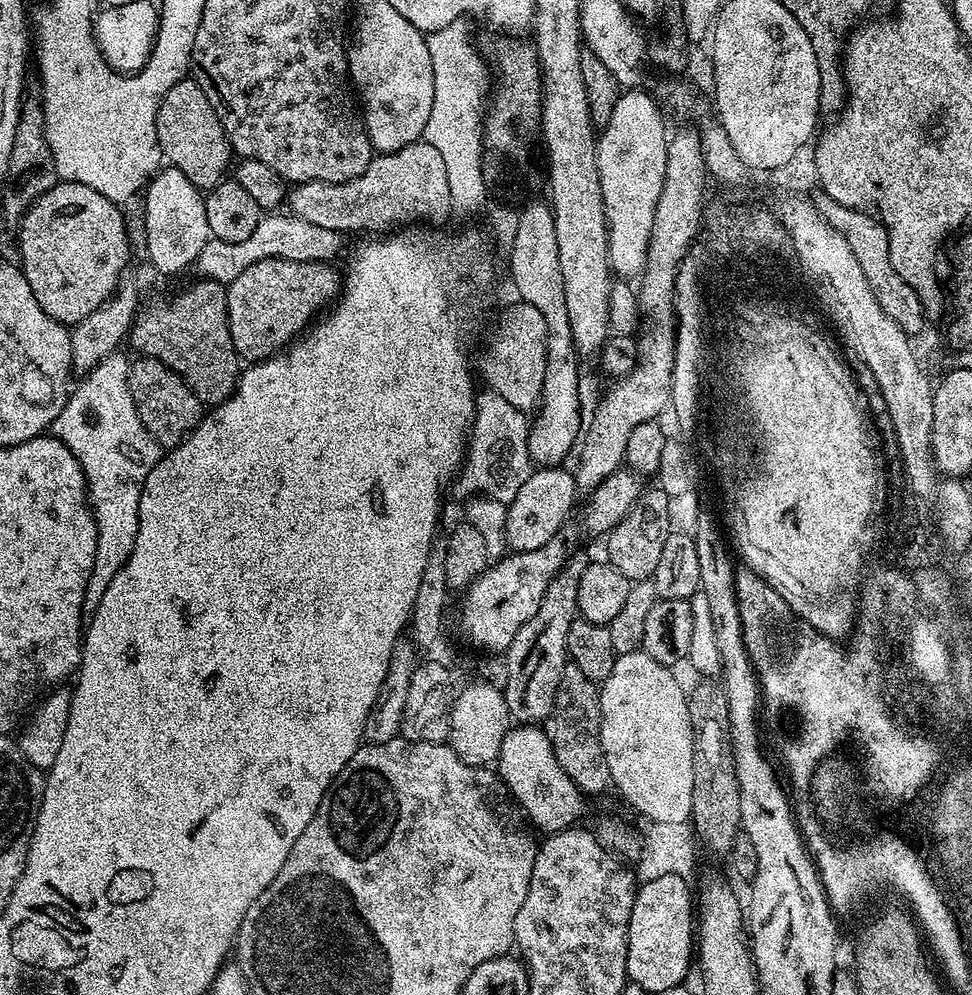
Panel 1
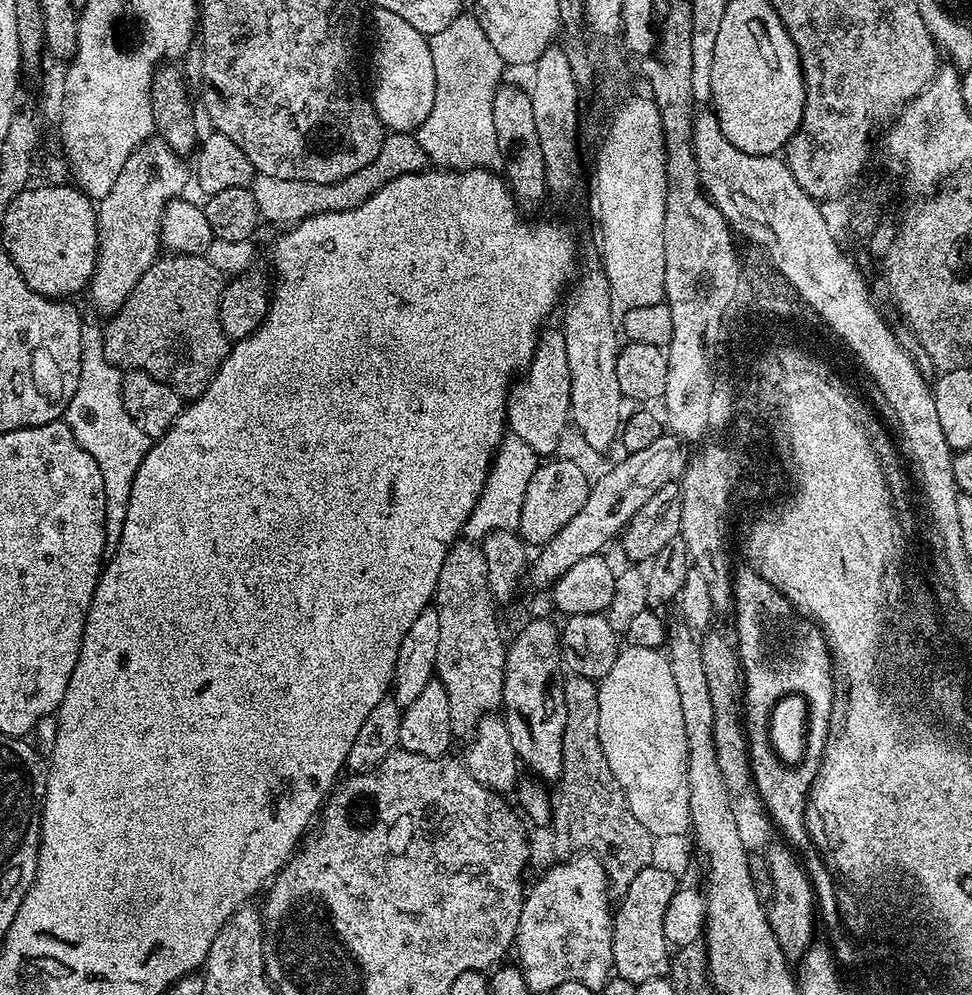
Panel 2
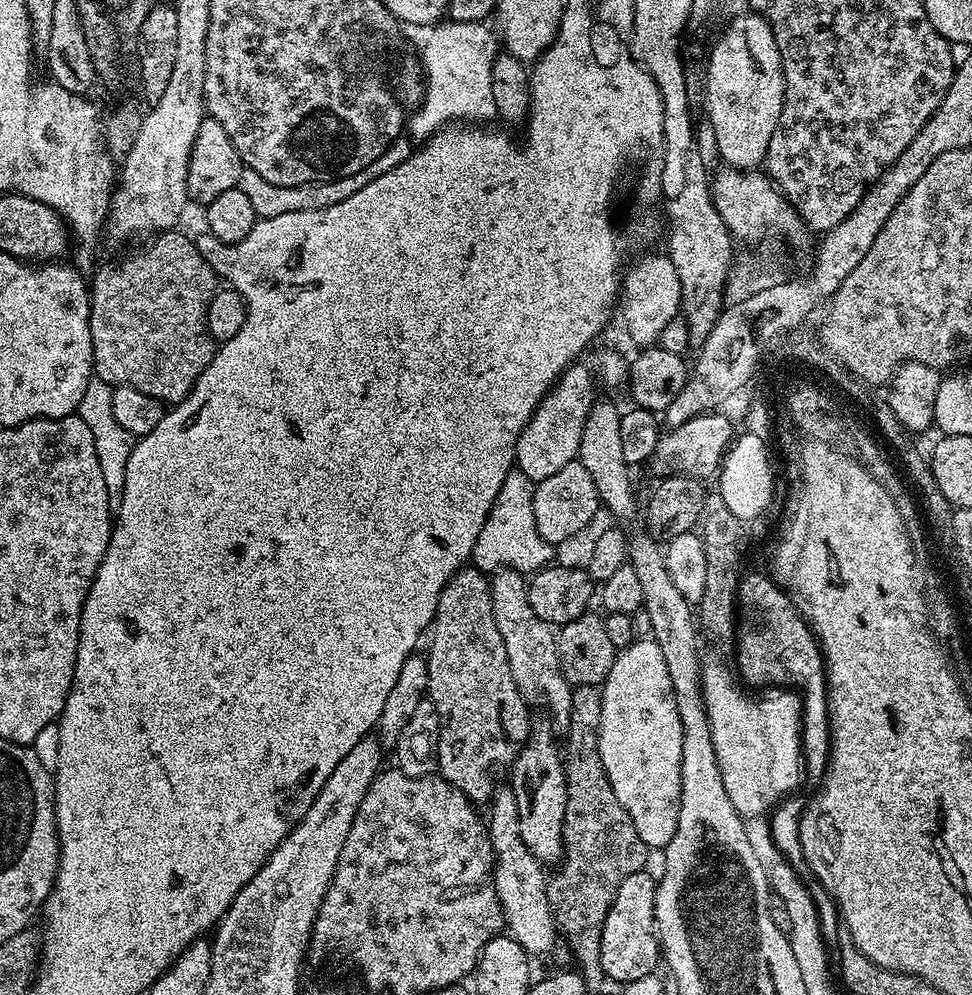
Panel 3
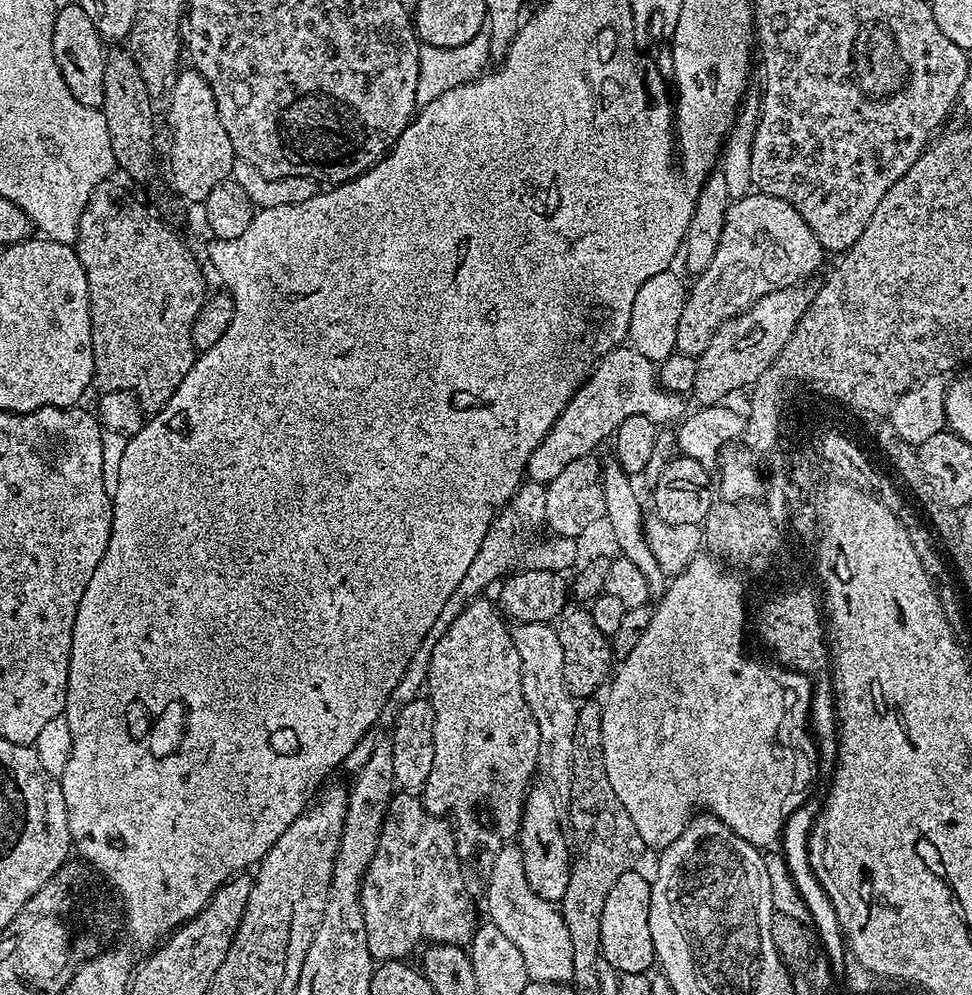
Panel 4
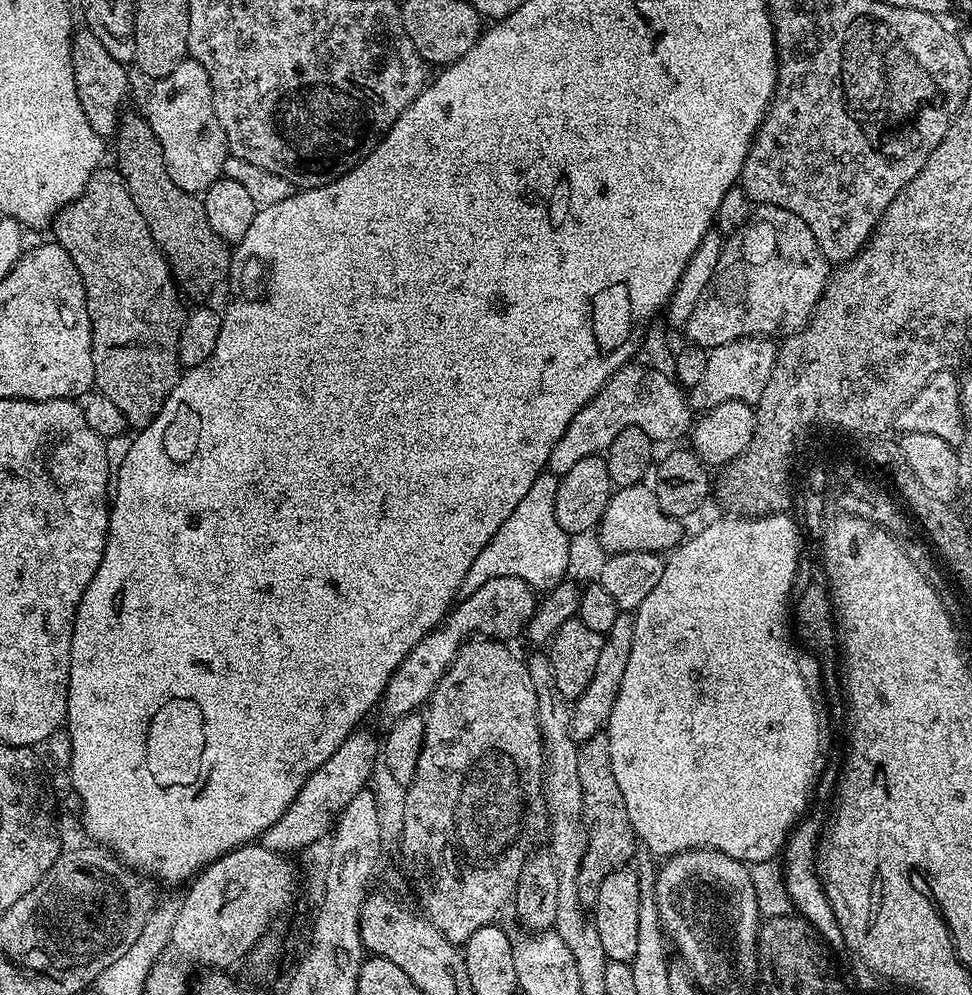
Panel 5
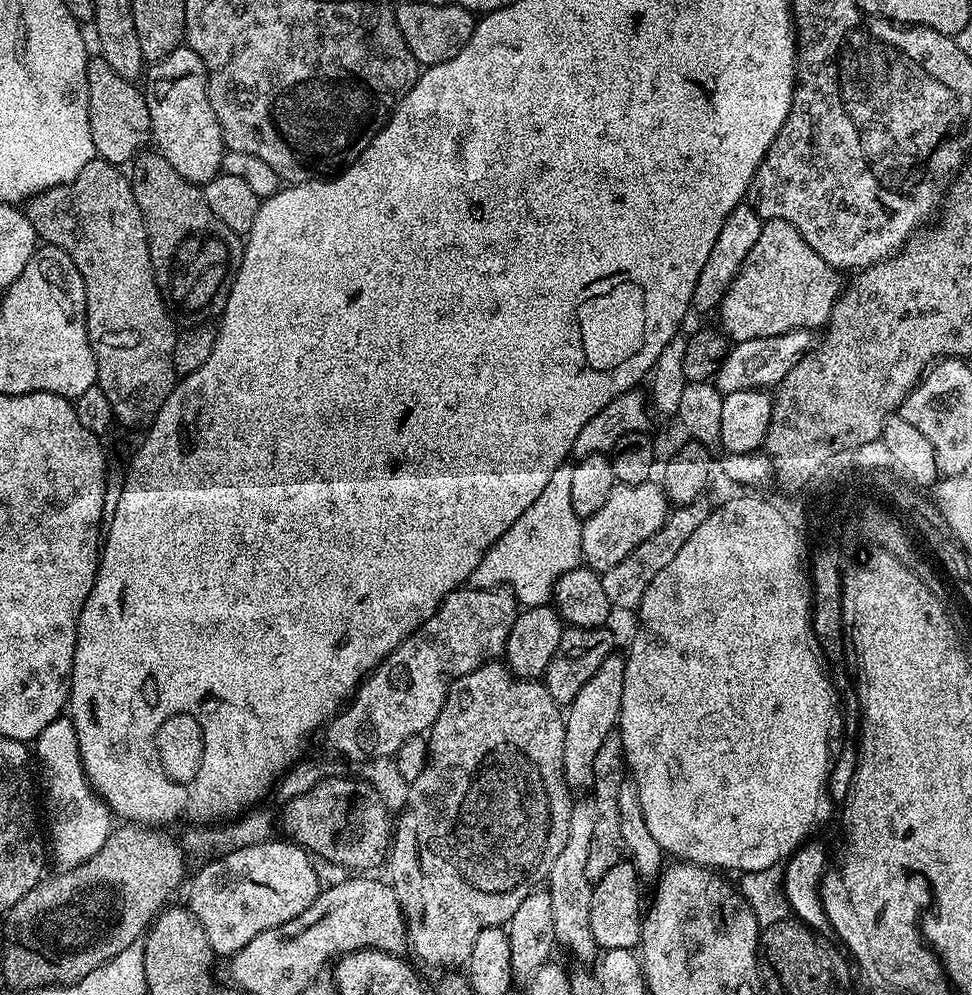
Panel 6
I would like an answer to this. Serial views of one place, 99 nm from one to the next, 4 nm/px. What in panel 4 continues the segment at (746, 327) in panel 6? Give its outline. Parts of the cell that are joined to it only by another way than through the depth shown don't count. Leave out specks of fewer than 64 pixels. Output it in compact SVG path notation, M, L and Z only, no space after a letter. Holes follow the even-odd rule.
M753 191L743 196L741 200L733 200L728 207L725 216L725 226L722 230L722 238L718 238L718 250L716 260L720 272L709 270L702 276L695 277L694 286L687 289L685 306L682 307L682 316L678 321L676 349L684 356L700 357L715 331L728 319L740 316L749 305L758 298L776 289L786 289L801 285L822 264L824 251L815 234L806 225L802 214L790 206L782 198L774 198L765 192Z

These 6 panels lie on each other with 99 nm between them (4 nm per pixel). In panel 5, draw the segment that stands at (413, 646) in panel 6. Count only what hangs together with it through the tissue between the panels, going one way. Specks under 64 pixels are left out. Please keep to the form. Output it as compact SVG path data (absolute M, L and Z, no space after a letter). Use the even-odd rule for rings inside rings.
M504 577L491 579L486 585L481 586L478 590L469 596L463 597L444 617L443 621L436 625L427 636L410 650L410 654L394 670L390 682L386 686L382 697L382 709L389 718L405 716L411 712L423 709L431 701L432 692L438 686L438 682L444 677L444 672L452 665L452 659L460 653L461 644L465 643L466 638L491 638L501 642L511 641L511 636L516 636L527 629L530 618L536 613L538 605L538 592L518 577Z

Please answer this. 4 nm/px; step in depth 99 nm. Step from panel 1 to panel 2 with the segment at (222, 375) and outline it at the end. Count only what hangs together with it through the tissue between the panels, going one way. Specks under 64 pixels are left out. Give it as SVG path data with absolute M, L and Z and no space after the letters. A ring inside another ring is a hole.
M164 254L154 266L138 278L138 286L122 307L103 325L104 353L112 365L124 372L145 372L158 382L173 388L185 401L191 402L208 389L216 371L228 357L230 341L222 330L220 299L224 293L224 273L210 266L207 255L178 256Z

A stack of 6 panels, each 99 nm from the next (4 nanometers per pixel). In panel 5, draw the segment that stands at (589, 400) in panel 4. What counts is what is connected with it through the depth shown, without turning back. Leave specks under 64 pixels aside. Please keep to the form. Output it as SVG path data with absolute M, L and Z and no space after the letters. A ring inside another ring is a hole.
M755 335L747 339L726 342L711 349L708 352L706 378L690 390L692 404L697 408L697 413L703 414L709 408L731 400L756 405L762 398L762 390L766 390L766 382L770 382L770 374L776 365L778 344L772 340L775 339ZM629 362L618 369L602 386L602 390L566 426L566 434L554 446L548 459L547 471L557 477L569 472L582 458L607 453L610 442L630 426L646 430L653 442L680 440L689 435L694 423L692 404L687 400L685 389L672 376L659 373L647 364Z

